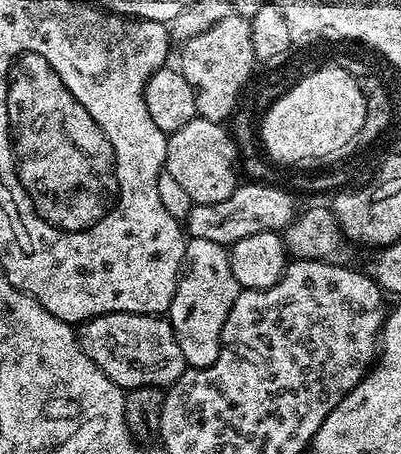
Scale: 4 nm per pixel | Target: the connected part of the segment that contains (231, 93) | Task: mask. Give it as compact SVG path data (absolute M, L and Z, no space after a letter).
M242 16L223 18L211 30L195 34L195 38L180 45L179 67L183 78L191 82L195 90L197 115L216 124L225 124L233 116L243 100L243 93L254 79L253 68L257 64L255 46L251 46L251 26Z

